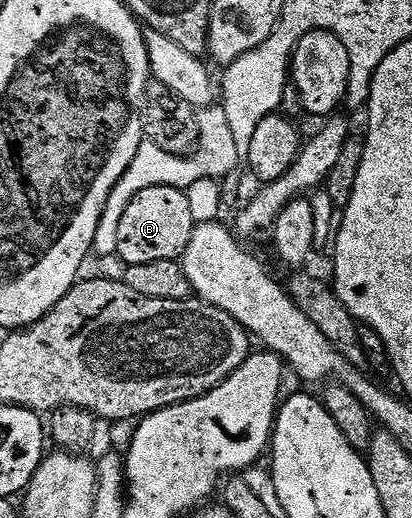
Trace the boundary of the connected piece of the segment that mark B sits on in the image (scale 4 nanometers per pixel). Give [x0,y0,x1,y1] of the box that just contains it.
[117,186,198,267]

